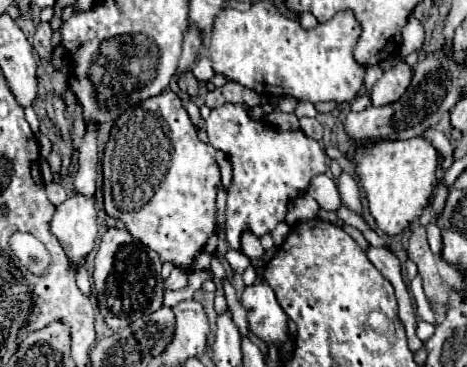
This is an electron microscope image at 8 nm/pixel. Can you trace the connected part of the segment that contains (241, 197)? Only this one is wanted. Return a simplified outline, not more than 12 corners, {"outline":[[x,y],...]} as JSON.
{"outline":[[213,109],[203,129],[233,165],[225,236],[271,233],[327,171],[319,141]]}

